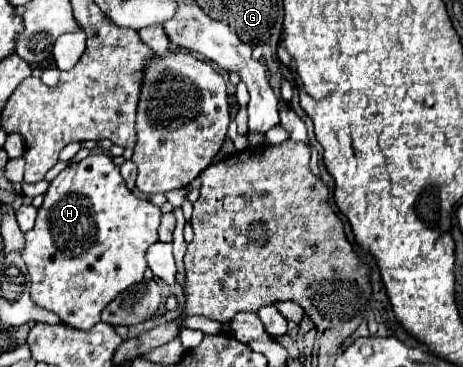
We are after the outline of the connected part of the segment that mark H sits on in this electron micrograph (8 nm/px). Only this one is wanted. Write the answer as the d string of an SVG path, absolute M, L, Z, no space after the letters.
M90 153L86 159L78 161L78 163L72 163L70 167L66 167L64 171L60 171L60 175L50 183L46 195L44 195L44 203L42 207L38 209L38 219L36 219L36 225L32 231L26 233L26 245L24 245L24 251L22 251L22 259L28 267L28 275L30 275L30 295L32 295L32 301L36 301L40 307L56 313L60 317L60 321L68 327L74 327L74 329L90 329L92 325L96 325L100 321L100 313L102 309L120 293L124 291L126 287L130 287L132 283L138 283L142 281L144 277L144 271L146 271L146 249L158 241L158 235L156 235L156 229L160 225L160 207L144 201L144 199L138 199L124 183L122 175L120 175L120 169L118 165L114 165L112 157L104 155L104 153Z

